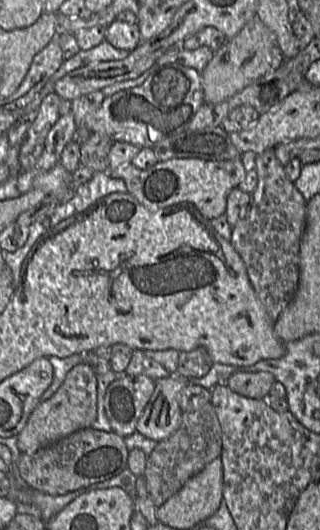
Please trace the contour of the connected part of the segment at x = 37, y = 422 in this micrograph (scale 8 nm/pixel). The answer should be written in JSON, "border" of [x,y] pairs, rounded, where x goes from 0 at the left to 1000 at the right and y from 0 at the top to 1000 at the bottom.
{"border":[[[244,687],[206,708],[175,742],[147,757],[125,758],[94,781],[78,804],[50,823],[63,855],[100,857],[147,840],[244,811],[284,806],[303,787],[303,713],[278,687]]]}

